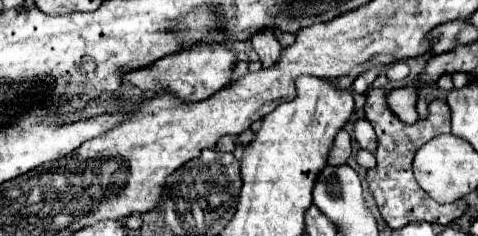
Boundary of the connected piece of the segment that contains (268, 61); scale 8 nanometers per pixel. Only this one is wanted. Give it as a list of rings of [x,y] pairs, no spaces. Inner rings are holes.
[[[263,28],[261,32],[251,36],[251,44],[255,48],[255,52],[259,54],[259,60],[263,62],[263,66],[271,66],[277,62],[279,52],[281,52],[281,44],[277,42],[273,28]]]

